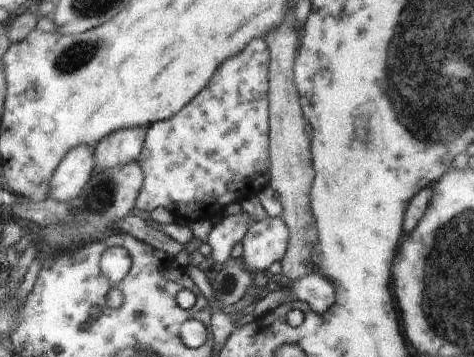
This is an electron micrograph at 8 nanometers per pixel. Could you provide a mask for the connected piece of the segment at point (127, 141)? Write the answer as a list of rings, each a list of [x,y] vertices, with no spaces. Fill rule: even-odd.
[[[131,126],[100,139],[94,147],[97,167],[109,169],[135,162],[143,149],[147,130],[147,126]]]

